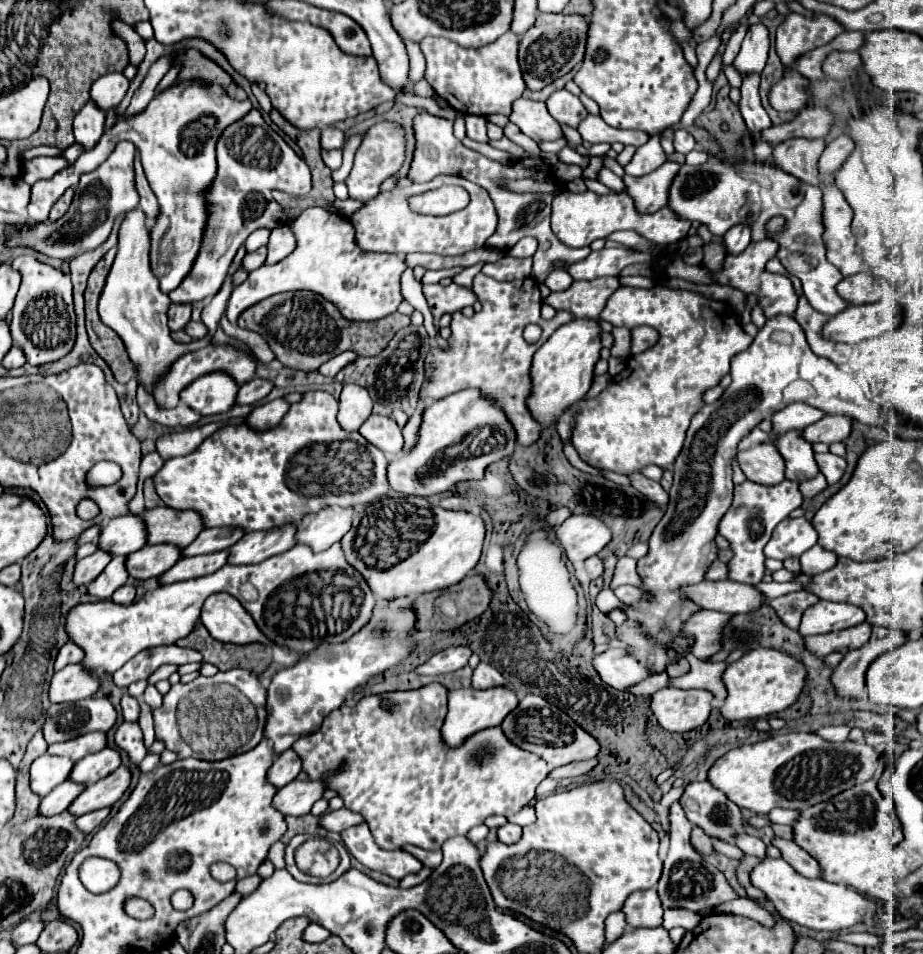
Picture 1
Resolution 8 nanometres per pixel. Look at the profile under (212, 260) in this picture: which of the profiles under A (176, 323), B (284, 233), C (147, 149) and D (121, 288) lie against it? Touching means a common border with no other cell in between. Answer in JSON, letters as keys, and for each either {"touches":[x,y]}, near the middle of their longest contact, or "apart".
{"A":{"touches":[180,304]},"B":{"touches":[279,224]},"C":{"touches":[209,200]},"D":{"touches":[219,289]}}

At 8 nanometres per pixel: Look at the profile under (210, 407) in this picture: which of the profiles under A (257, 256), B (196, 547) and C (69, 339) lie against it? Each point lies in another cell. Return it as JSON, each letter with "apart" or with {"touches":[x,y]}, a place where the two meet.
{"A":"apart","B":"apart","C":"apart"}

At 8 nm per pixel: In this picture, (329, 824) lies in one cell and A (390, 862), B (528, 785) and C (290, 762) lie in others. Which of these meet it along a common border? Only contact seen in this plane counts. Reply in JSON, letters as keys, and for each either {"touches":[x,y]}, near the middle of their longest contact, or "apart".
{"A":{"touches":[352,826]},"B":{"touches":[355,812]},"C":"apart"}

